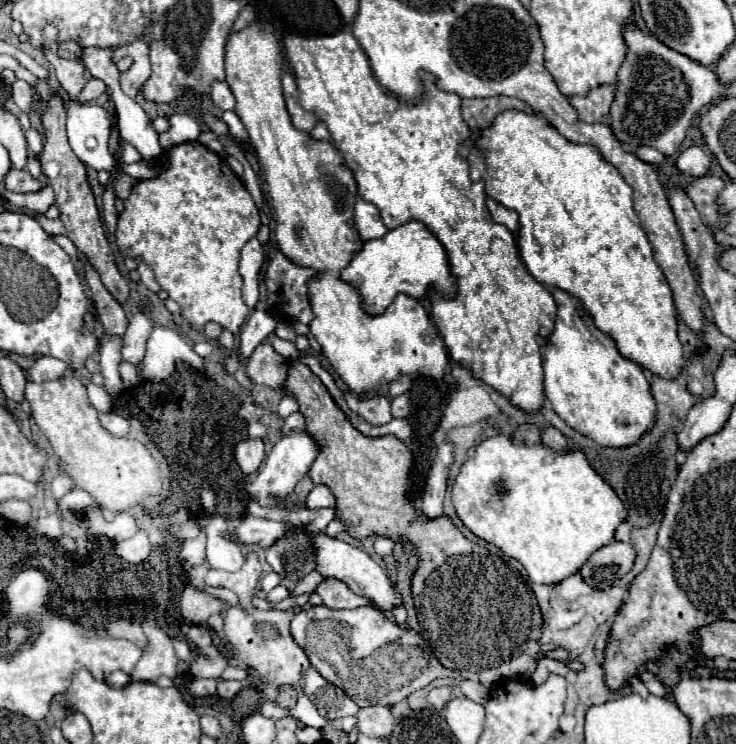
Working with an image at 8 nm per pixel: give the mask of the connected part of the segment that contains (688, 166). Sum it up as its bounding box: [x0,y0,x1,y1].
[677,147,711,177]

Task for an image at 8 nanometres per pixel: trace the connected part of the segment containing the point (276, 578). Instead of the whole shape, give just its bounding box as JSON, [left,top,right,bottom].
[261,571,283,591]

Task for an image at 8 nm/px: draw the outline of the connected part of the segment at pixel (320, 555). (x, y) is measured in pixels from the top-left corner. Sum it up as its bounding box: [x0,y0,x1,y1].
[313,535,401,611]

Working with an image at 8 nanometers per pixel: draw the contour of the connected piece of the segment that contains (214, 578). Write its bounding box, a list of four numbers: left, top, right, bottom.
[205,555,261,613]

